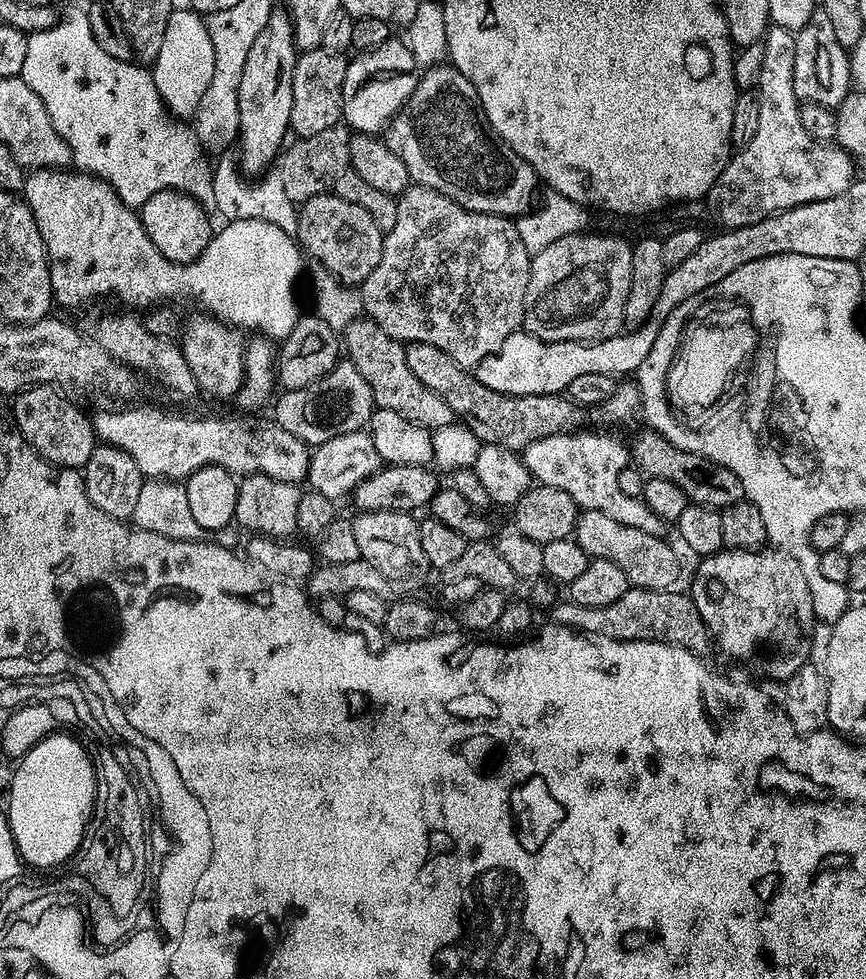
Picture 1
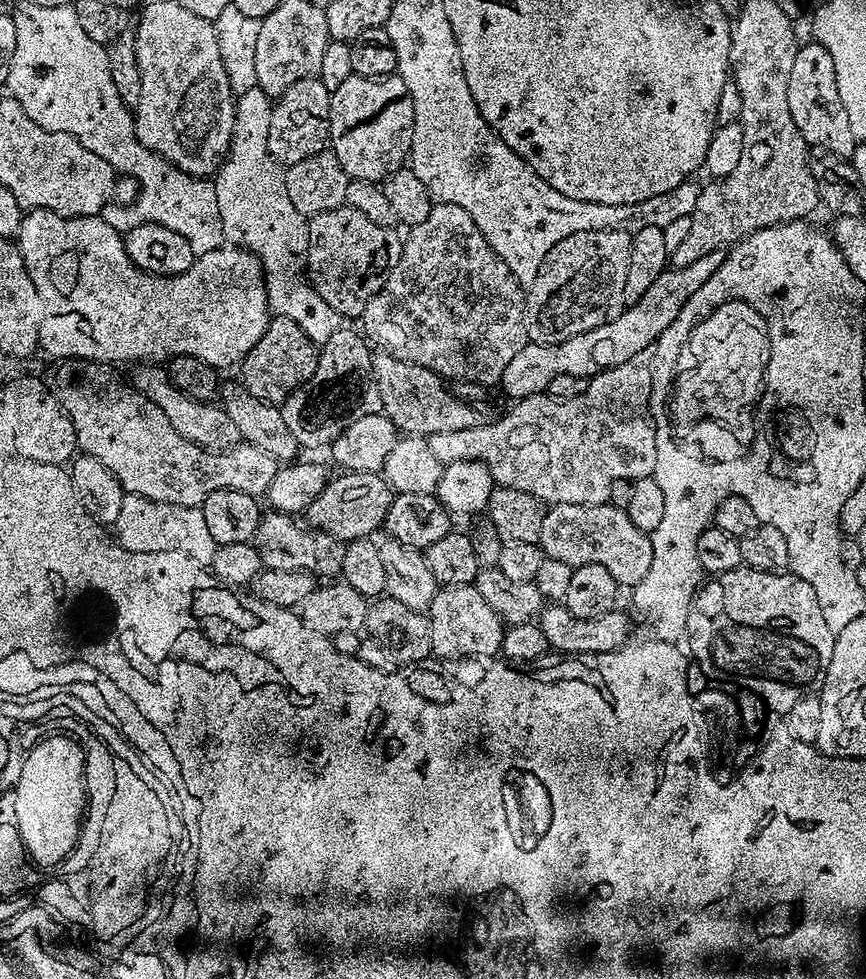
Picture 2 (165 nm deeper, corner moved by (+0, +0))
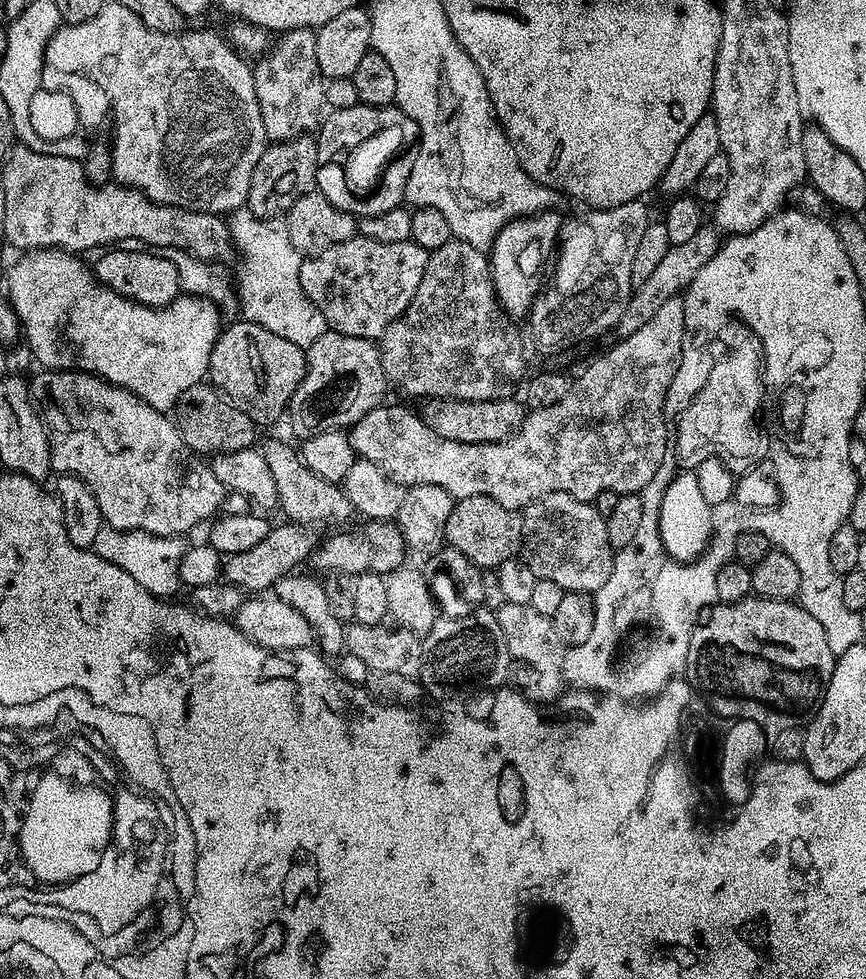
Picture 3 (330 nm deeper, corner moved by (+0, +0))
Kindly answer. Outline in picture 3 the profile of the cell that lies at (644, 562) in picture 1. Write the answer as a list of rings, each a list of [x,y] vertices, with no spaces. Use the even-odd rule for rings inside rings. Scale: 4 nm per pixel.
[[[555,492],[535,500],[523,509],[524,540],[522,558],[534,570],[537,580],[549,579],[559,584],[565,592],[586,592],[595,594],[610,578],[614,549],[607,533],[607,519],[596,509],[595,503],[579,500],[565,492]]]

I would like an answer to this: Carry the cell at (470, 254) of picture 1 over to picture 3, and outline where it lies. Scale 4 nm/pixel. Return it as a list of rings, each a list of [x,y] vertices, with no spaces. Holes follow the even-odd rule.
[[[455,238],[448,240],[446,246],[442,246],[437,252],[431,253],[428,258],[428,265],[422,274],[422,282],[418,282],[418,290],[405,310],[404,315],[399,316],[384,331],[384,335],[378,341],[380,350],[380,361],[384,367],[385,377],[393,389],[401,388],[408,396],[424,396],[434,400],[469,400],[470,402],[482,402],[483,400],[506,399],[511,397],[519,386],[520,379],[524,376],[524,340],[520,332],[512,328],[513,321],[507,312],[500,307],[496,299],[496,288],[492,284],[492,269],[490,260],[481,249],[470,246],[465,240]]]

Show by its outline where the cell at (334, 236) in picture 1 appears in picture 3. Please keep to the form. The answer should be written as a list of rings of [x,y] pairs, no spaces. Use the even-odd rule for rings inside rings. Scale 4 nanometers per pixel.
[[[353,234],[346,242],[338,242],[322,250],[317,256],[309,256],[300,261],[300,277],[302,290],[306,298],[325,316],[327,327],[333,332],[341,332],[354,338],[379,341],[384,331],[410,306],[414,294],[418,290],[418,282],[422,282],[422,274],[428,265],[429,252],[418,246],[412,239],[406,242],[374,242],[374,238],[366,238]]]

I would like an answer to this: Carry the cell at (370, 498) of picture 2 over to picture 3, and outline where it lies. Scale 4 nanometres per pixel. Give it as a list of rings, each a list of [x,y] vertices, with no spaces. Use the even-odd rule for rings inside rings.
[[[283,523],[269,530],[266,538],[258,542],[258,546],[250,546],[250,550],[231,553],[222,564],[223,579],[234,587],[243,589],[245,593],[264,594],[267,593],[264,592],[267,588],[269,591],[282,577],[299,569],[296,567],[307,556],[309,559],[318,547],[317,529],[306,524]]]

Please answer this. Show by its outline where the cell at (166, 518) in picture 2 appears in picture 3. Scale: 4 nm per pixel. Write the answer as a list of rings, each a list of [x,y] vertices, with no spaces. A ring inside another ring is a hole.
[[[102,526],[92,550],[128,574],[146,591],[157,598],[170,598],[180,588],[179,568],[187,548],[183,537],[154,536],[146,531],[122,531]]]

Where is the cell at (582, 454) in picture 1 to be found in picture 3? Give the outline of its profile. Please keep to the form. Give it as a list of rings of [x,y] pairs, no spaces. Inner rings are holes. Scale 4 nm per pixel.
[[[675,296],[662,302],[662,306],[655,312],[654,318],[650,318],[650,322],[646,322],[646,326],[641,326],[638,330],[634,330],[634,334],[617,339],[615,342],[617,344],[605,356],[598,357],[580,377],[575,377],[572,380],[570,394],[566,394],[566,398],[562,398],[562,402],[545,408],[532,408],[525,415],[520,428],[506,440],[490,442],[489,444],[450,442],[446,438],[442,438],[442,434],[434,434],[434,430],[430,430],[430,426],[426,426],[423,415],[416,413],[415,416],[410,409],[403,408],[400,404],[388,402],[381,407],[370,410],[370,414],[366,414],[360,421],[352,425],[350,429],[352,448],[356,451],[359,459],[376,463],[381,471],[397,480],[401,485],[442,486],[442,490],[446,490],[460,502],[475,495],[486,495],[486,497],[494,499],[495,502],[500,502],[502,506],[523,510],[529,504],[533,504],[535,500],[540,500],[543,496],[549,496],[555,492],[565,492],[574,498],[589,502],[595,501],[596,496],[606,490],[621,494],[635,493],[650,482],[650,478],[658,470],[659,463],[662,462],[666,450],[670,447],[669,437],[668,440],[664,437],[664,431],[667,428],[669,431],[670,428],[670,424],[664,421],[664,403],[668,400],[668,391],[672,388],[672,379],[680,372],[680,360],[683,361],[686,356],[683,352],[683,299],[680,296]]]

